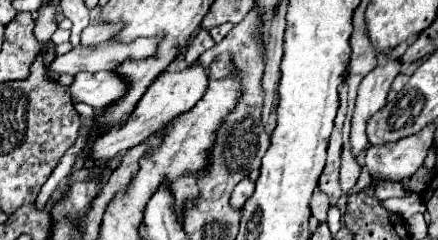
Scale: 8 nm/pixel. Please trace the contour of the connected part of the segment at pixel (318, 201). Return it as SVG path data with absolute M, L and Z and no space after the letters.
M316 190L314 196L312 196L312 202L310 202L310 208L312 208L312 216L318 218L318 222L326 222L326 212L330 208L328 196L324 192Z

